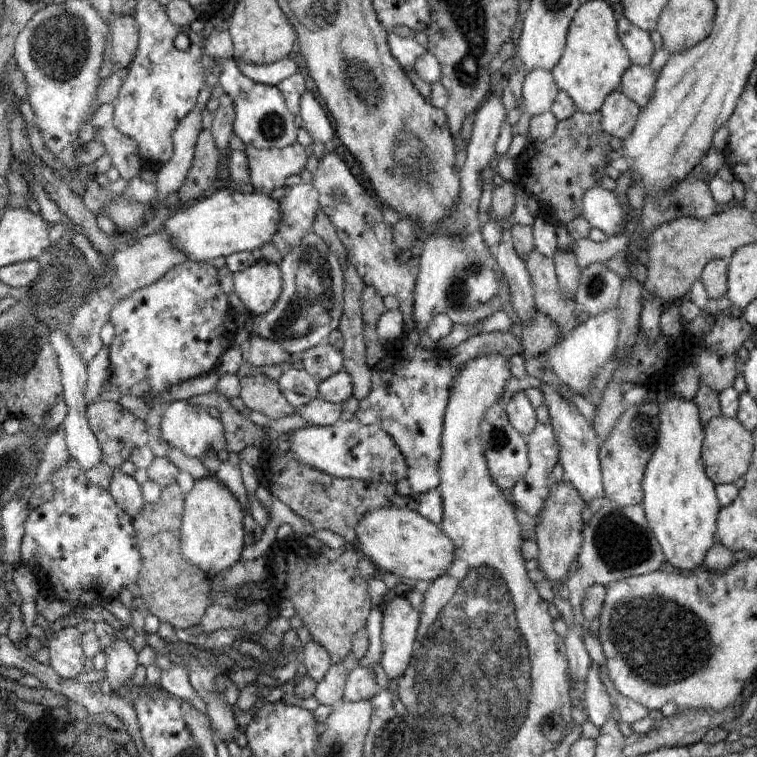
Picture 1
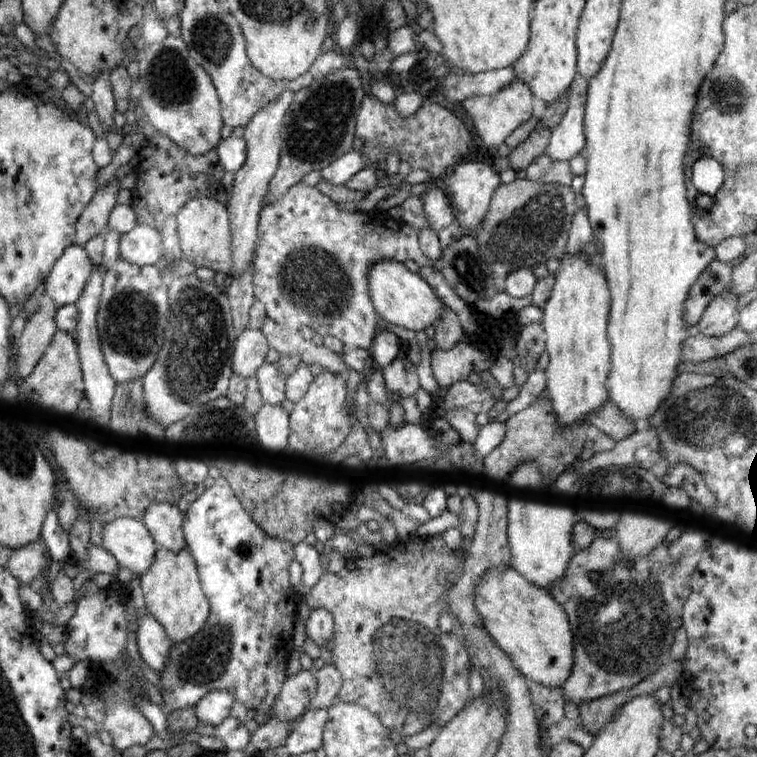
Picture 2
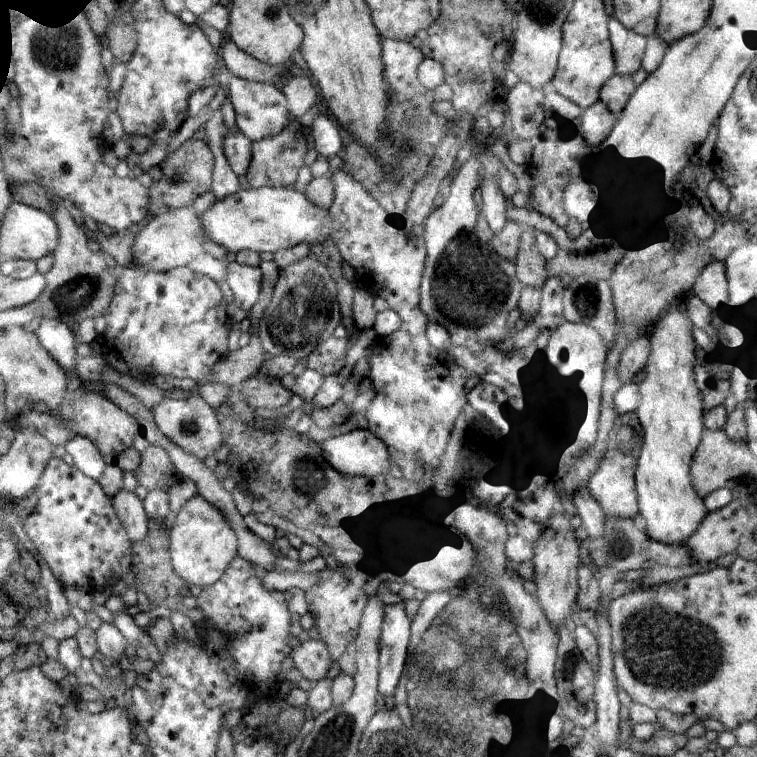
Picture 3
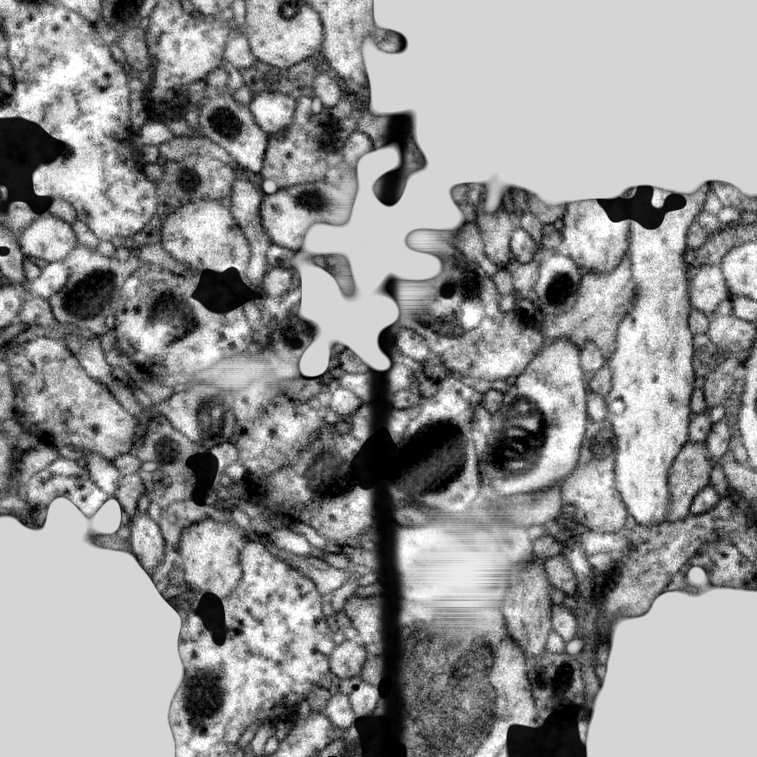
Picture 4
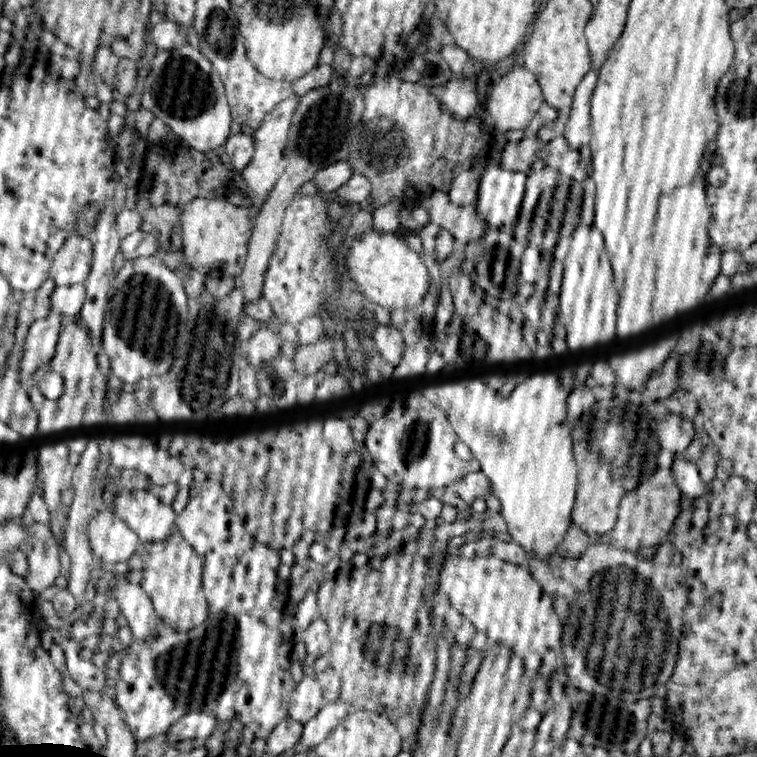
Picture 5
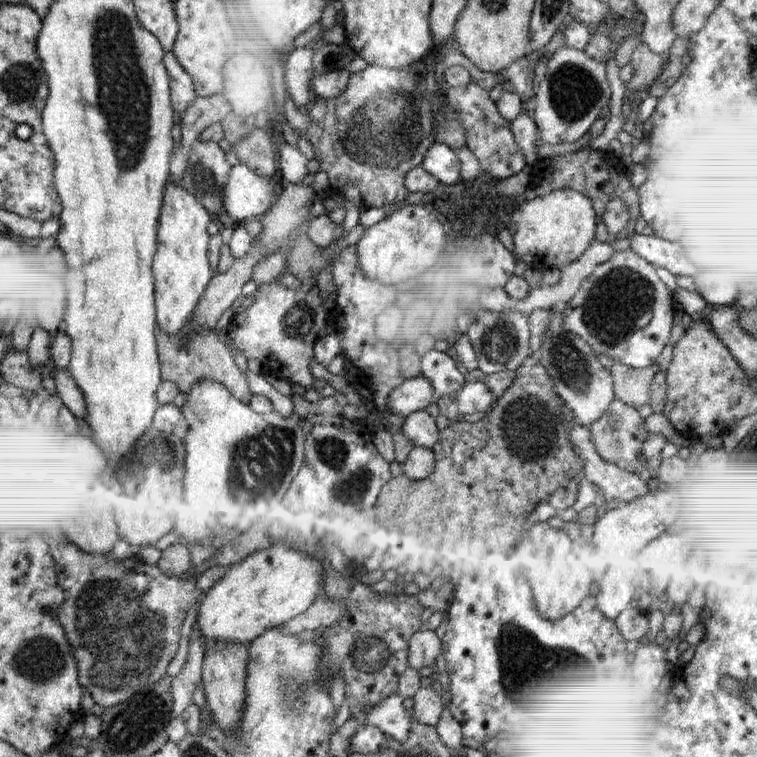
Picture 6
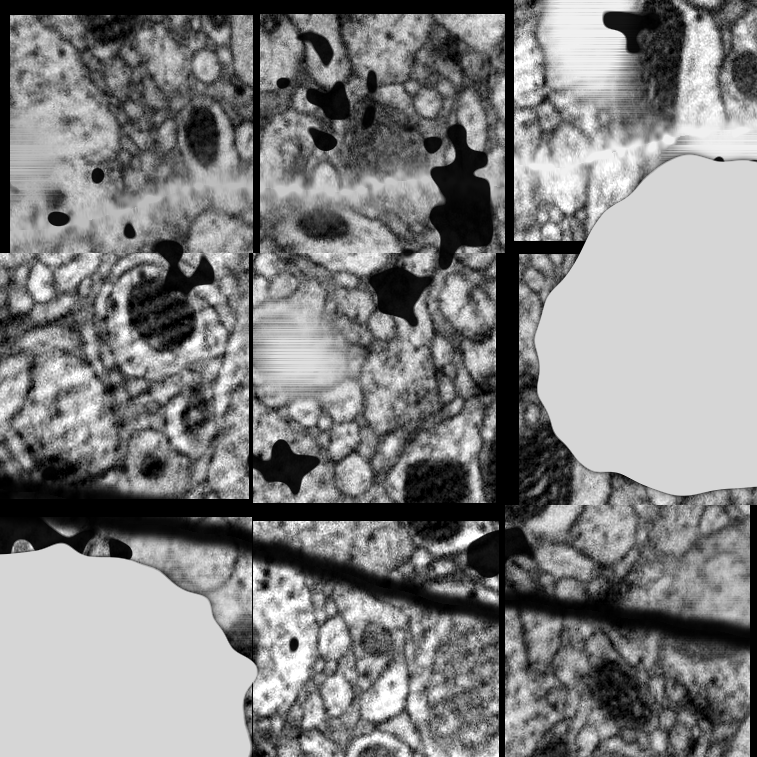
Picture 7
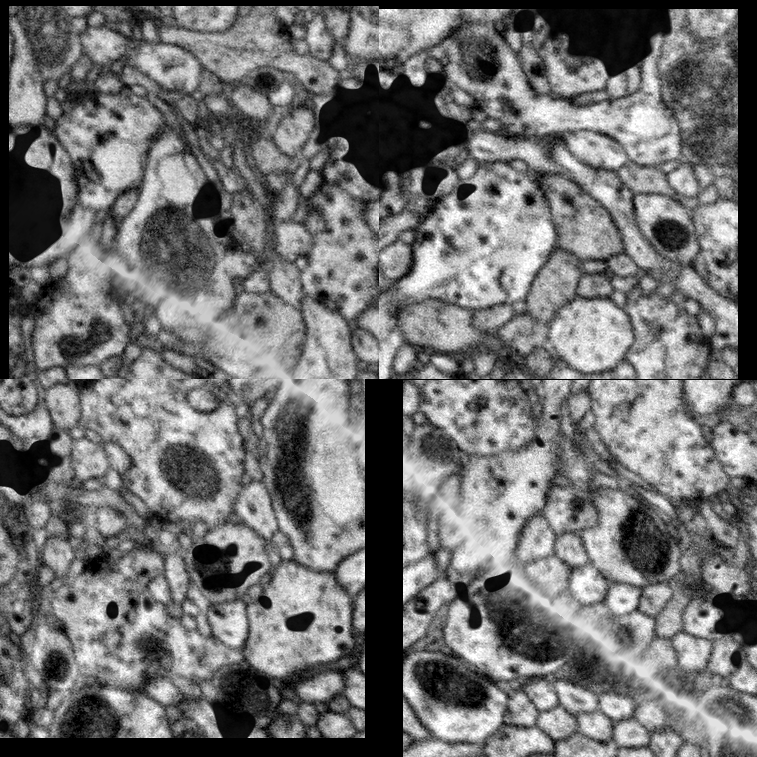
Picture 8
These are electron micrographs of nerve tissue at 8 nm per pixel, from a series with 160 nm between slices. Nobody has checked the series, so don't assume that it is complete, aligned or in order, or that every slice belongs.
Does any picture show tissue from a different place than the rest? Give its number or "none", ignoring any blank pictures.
8

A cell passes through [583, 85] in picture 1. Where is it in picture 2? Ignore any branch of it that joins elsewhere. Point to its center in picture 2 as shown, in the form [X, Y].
[549, 66]

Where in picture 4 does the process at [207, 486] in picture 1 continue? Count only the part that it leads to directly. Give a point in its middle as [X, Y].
[209, 551]

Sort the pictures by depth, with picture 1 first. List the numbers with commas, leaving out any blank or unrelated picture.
1, 3, 4, 7, 6, 5, 2

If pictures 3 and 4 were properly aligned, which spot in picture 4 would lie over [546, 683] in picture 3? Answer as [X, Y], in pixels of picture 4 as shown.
[528, 682]

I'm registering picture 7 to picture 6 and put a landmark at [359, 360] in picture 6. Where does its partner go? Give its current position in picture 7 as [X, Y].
[411, 366]

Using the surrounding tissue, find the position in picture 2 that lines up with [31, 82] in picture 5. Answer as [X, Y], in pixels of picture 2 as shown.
[28, 85]

